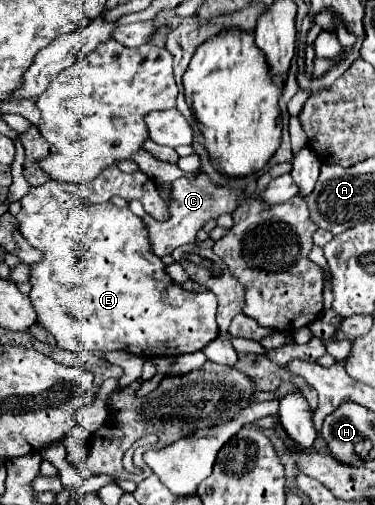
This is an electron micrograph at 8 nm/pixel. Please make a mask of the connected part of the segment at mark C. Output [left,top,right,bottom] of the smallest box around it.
[129,173,249,257]

